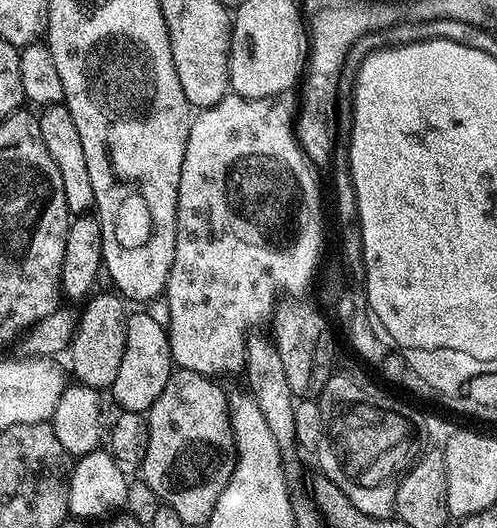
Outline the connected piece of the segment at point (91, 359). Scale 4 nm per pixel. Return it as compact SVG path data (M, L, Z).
M108 291L102 292L101 295L93 294L83 304L84 312L79 312L76 332L72 335L72 371L76 374L75 382L81 387L111 388L122 365L122 353L126 349L126 321L130 311L129 308L124 308L125 300L119 294Z

